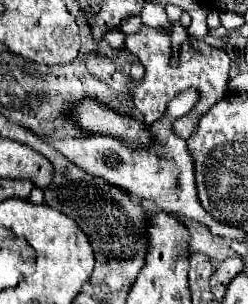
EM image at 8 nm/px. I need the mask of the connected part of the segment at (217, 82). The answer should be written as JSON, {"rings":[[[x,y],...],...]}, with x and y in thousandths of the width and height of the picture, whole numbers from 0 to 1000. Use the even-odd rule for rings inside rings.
{"rings":[[[569,86],[569,99],[552,112],[512,118],[504,145],[512,145],[512,164],[528,164],[569,197],[569,211],[585,217],[585,257],[569,263],[560,289],[536,309],[536,336],[560,355],[560,368],[577,375],[593,408],[617,408],[617,401],[633,401],[649,388],[649,375],[673,355],[673,336],[714,303],[730,303],[754,283],[802,283],[810,289],[810,329],[786,342],[786,355],[754,382],[738,382],[738,388],[722,388],[706,401],[706,434],[730,454],[754,461],[786,434],[794,388],[810,388],[810,375],[827,375],[867,336],[883,336],[883,329],[899,329],[915,316],[915,263],[923,263],[931,184],[907,164],[859,158],[859,151],[827,145],[819,132],[762,125],[730,158],[722,211],[690,217],[681,211],[681,197],[690,197],[690,112],[657,105],[657,99],[601,92],[601,86]]]}

